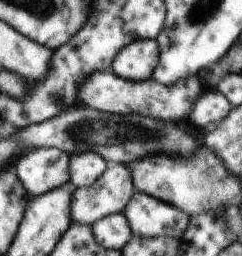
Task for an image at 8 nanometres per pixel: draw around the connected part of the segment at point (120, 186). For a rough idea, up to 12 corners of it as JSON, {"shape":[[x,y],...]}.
{"shape":[[112,164],[91,186],[72,189],[70,219],[91,227],[123,213],[130,168]]}

